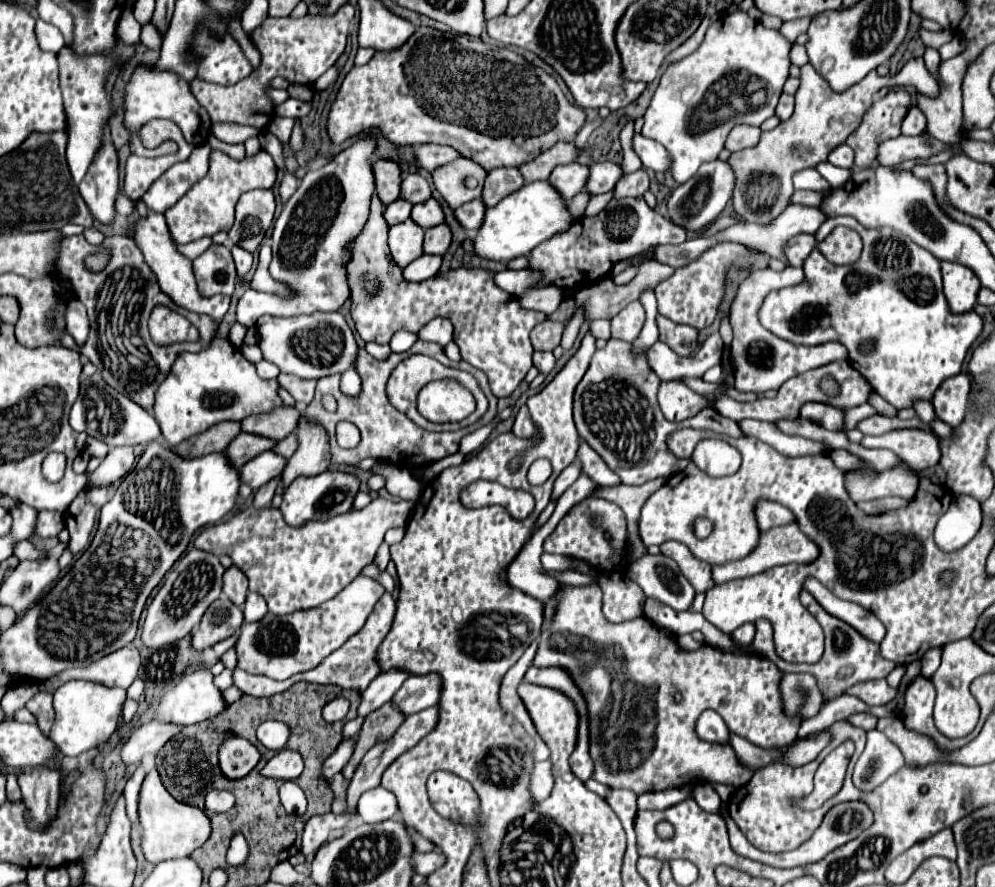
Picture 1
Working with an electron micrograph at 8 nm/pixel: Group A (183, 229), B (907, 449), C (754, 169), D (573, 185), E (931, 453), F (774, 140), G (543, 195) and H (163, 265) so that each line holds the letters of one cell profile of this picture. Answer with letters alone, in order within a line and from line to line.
A
B E
C F
D
G
H

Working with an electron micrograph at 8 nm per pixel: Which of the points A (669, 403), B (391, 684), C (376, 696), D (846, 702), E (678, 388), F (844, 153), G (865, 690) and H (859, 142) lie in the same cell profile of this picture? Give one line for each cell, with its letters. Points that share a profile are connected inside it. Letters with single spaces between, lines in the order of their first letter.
A E
B C
D
F
G
H

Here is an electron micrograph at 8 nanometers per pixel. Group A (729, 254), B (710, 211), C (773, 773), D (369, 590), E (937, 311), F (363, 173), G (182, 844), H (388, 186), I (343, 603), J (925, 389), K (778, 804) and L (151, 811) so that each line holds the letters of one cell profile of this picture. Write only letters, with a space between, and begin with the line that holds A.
A
B
C K
D I
E J
F
G L
H

